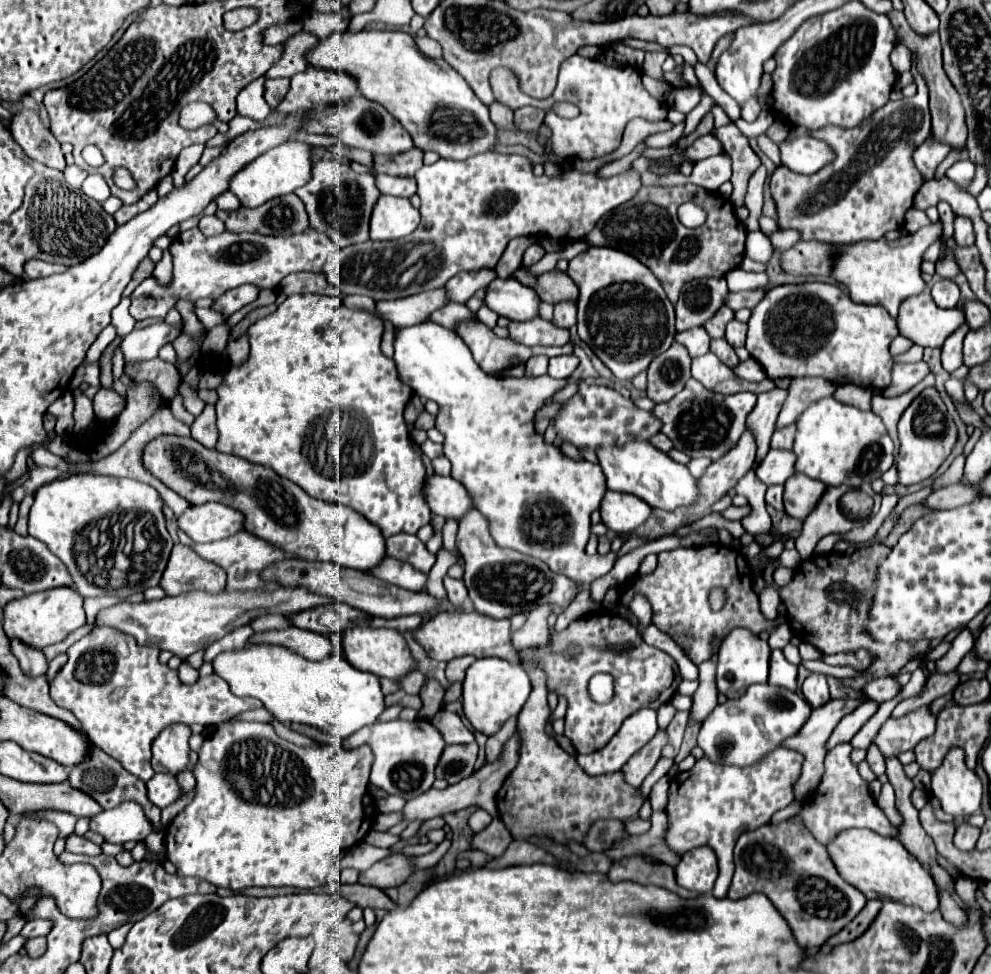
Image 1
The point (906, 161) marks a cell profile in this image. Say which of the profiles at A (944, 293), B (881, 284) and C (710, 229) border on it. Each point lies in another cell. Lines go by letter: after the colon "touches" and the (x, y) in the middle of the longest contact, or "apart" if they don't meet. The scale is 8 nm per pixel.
A: apart
B: touches (860, 241)
C: apart

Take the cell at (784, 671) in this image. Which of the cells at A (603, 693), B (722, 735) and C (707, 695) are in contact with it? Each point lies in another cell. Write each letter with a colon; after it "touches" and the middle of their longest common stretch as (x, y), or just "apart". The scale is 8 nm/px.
A: apart
B: touches (781, 687)
C: apart

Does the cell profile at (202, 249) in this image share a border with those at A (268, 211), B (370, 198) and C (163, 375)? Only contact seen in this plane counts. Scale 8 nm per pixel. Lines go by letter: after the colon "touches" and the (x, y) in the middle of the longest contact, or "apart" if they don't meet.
A: touches (267, 234)
B: touches (324, 234)
C: apart

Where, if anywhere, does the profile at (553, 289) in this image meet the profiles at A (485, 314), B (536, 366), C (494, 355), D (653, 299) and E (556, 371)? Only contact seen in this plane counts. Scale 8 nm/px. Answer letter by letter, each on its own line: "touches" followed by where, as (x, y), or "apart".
A: apart
B: apart
C: apart
D: touches (574, 283)
E: apart

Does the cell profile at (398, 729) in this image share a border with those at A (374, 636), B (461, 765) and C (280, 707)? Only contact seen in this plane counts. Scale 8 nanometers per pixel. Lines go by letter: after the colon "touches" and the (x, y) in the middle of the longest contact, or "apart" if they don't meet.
A: apart
B: touches (439, 761)
C: touches (359, 730)

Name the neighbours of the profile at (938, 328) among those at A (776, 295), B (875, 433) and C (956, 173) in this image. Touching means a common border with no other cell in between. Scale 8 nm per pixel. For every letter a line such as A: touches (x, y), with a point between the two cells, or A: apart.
A: touches (897, 326)
B: apart
C: apart

